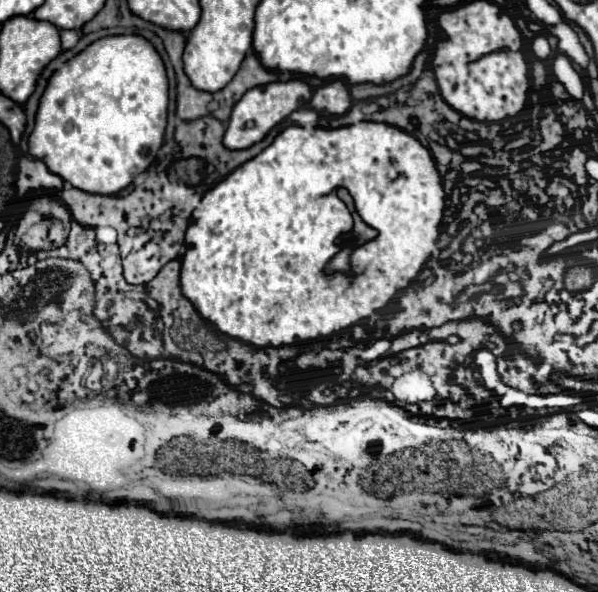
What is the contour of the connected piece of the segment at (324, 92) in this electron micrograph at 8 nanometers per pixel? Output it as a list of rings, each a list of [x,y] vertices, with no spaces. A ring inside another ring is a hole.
[[[334,80],[318,88],[310,100],[310,108],[320,116],[342,116],[352,106],[348,86],[342,80]]]

